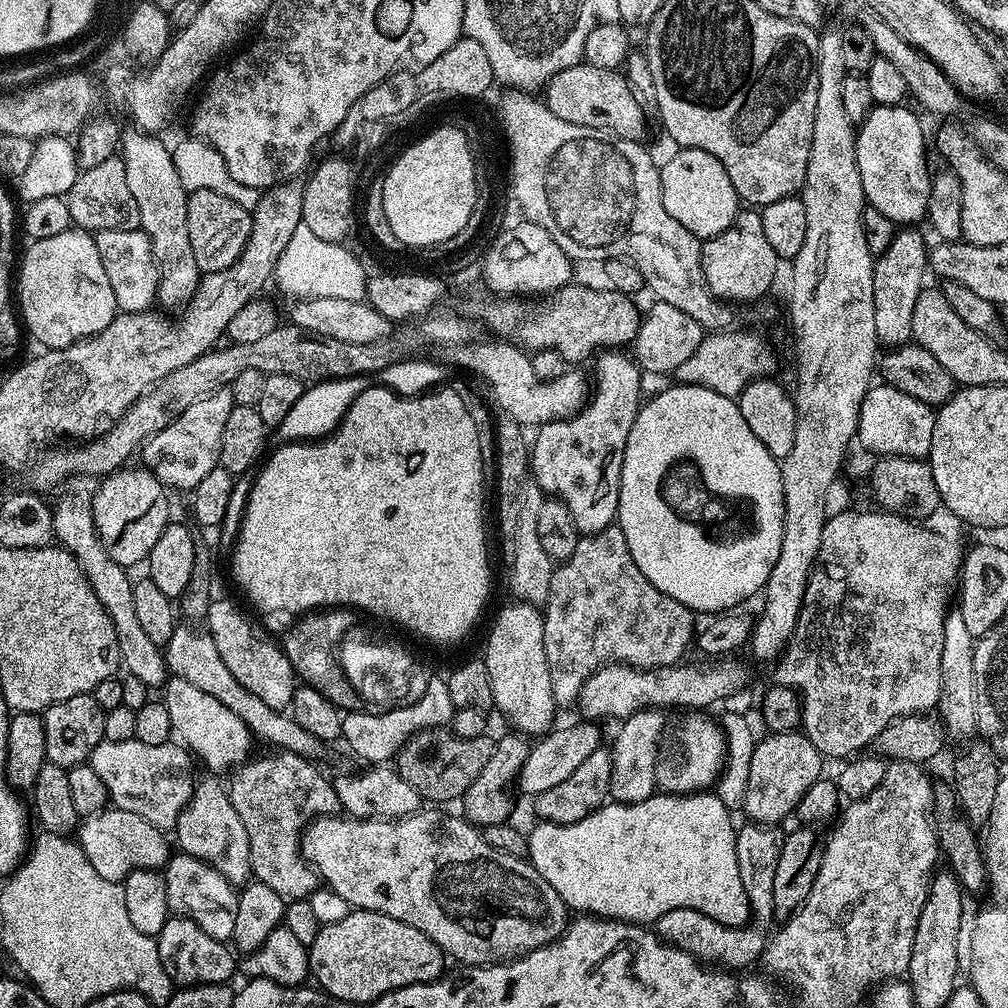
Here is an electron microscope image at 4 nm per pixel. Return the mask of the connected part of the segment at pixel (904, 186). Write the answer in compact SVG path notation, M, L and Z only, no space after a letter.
M877 104L858 125L856 134L856 161L862 174L862 190L867 207L882 210L898 226L912 226L915 220L928 215L933 173L928 172L928 156L924 153L924 128L920 120L904 104Z

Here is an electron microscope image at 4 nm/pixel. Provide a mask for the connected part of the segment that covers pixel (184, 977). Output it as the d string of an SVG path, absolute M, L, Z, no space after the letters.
M169 915L168 920L162 926L162 930L156 937L158 946L158 958L162 958L162 970L172 979L173 985L189 988L199 984L226 984L233 978L232 971L235 973L238 968L238 960L234 955L233 949L225 941L218 938L210 938L196 922L190 922L190 918L185 916Z

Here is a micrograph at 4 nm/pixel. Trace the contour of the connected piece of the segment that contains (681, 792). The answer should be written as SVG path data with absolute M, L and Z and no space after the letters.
M688 714L680 724L676 737L667 741L656 763L656 787L661 793L673 796L686 796L690 792L711 789L724 771L728 755L728 743L724 741L724 730L708 714Z

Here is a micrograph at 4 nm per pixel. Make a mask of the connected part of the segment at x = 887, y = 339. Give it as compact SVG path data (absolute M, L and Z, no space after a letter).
M916 230L897 231L894 242L886 246L886 250L881 256L874 260L874 334L876 335L877 345L885 349L901 348L903 344L912 340L914 330L914 306L918 306L920 293L925 291L924 275L929 275L930 265L928 263L929 249L924 248L924 240Z

